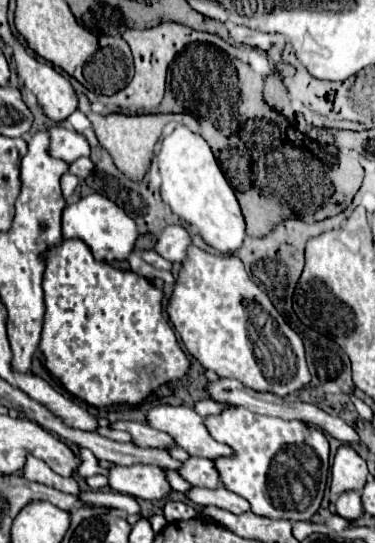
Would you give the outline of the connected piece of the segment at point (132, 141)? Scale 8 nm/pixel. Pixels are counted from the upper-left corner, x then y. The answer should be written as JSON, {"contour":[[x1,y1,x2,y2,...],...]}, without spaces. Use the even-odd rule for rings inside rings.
{"contour":[[85,109,85,115,93,123,93,129,95,129,95,135,97,135,99,143,113,157,117,169,121,169,133,181,143,179,145,171,149,169,155,143,157,143,159,135,161,135,161,131,163,131,163,127,167,123,177,121,177,123,187,125,195,133,199,131,197,119,193,115,189,115,189,113,161,113,161,115,121,115,121,113,109,113,109,115,99,115,99,113,93,113,93,111]]}

